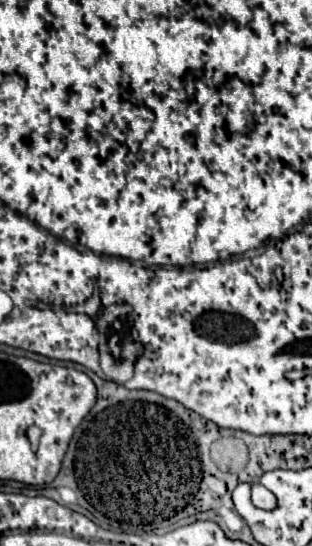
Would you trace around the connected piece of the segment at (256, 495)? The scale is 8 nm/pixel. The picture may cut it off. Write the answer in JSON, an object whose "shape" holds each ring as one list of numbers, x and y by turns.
{"shape":[[262,484,252,486,252,502,256,508,262,508,262,510,274,510,278,506,276,496,270,490,266,490]]}

